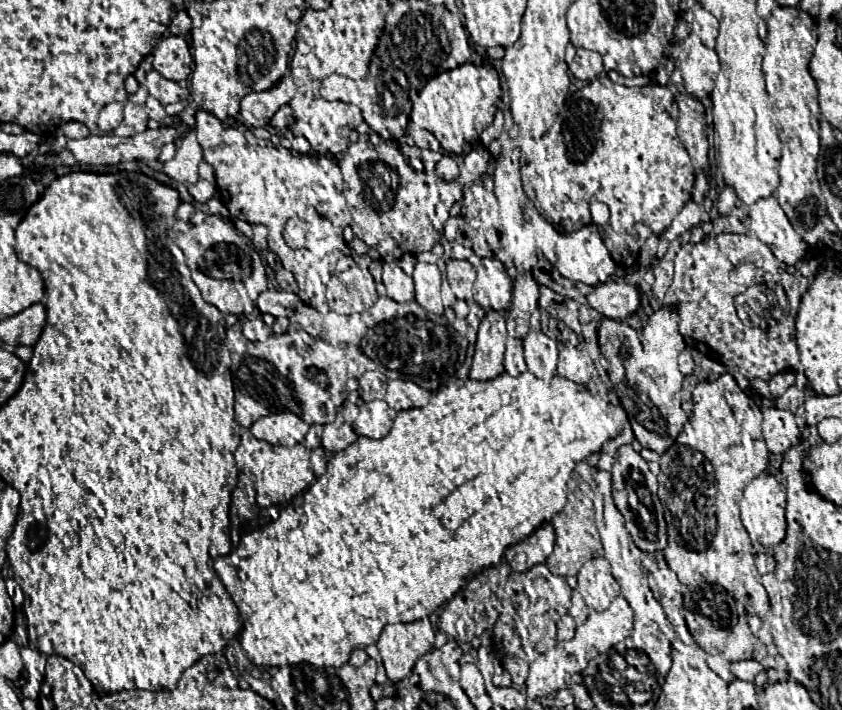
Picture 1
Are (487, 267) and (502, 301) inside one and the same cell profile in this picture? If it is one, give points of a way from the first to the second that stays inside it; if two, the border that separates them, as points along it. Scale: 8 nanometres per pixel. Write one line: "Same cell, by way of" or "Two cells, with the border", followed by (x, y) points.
Same cell, by way of (504, 282)

